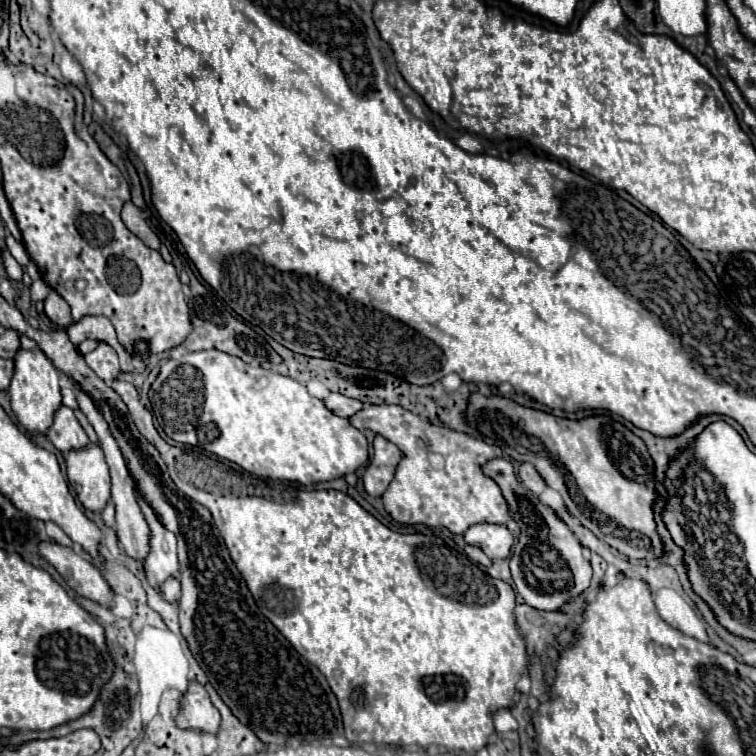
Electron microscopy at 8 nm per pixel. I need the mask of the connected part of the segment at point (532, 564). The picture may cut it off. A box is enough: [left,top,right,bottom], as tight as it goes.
[482,458,592,610]

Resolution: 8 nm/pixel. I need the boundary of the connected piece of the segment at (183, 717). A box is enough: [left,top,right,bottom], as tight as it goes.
[176,680,220,734]

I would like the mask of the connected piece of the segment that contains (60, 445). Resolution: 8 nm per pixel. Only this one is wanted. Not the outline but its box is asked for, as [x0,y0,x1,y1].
[46,406,88,452]

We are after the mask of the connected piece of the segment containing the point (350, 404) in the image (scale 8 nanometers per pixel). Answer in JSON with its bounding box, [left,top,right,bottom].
[324,394,362,418]

